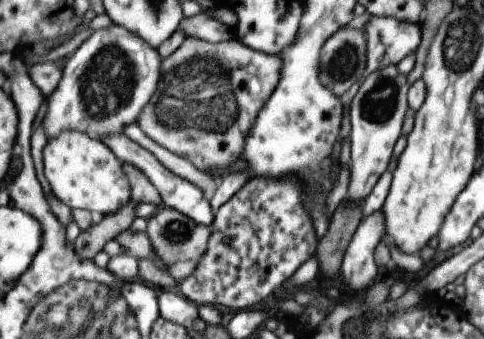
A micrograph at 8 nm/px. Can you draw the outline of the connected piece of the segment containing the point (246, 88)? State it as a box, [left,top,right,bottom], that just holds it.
[135,37,280,178]

